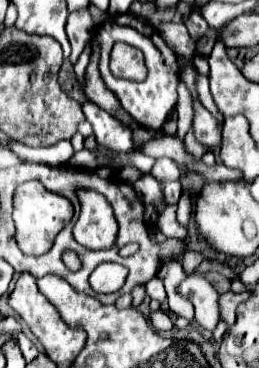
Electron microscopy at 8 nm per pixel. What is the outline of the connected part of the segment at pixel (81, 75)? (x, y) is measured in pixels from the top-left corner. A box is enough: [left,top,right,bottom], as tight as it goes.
[75,48,89,90]

